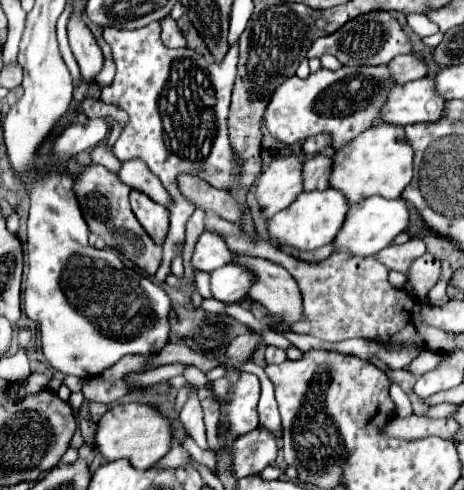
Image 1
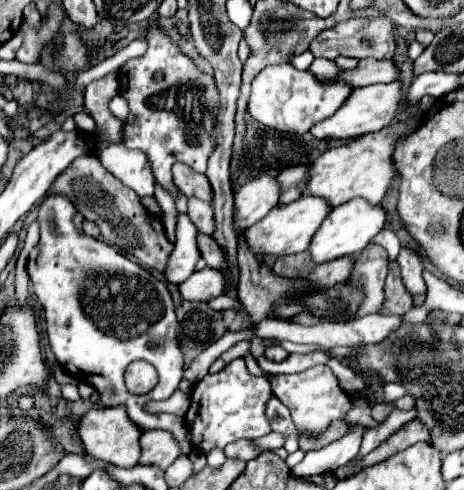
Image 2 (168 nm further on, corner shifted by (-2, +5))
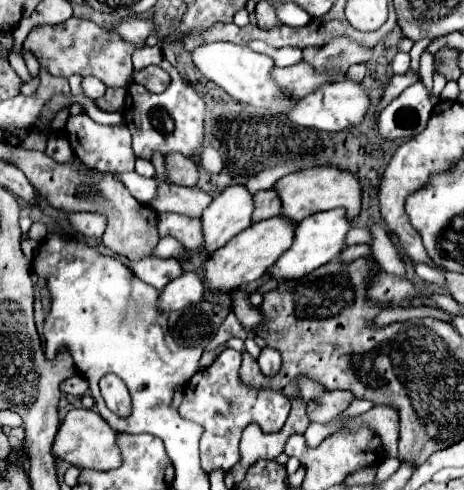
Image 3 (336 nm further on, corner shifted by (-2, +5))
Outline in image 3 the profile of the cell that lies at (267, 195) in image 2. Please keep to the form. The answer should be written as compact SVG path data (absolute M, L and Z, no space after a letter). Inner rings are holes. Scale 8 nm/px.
M244 185L226 187L220 195L216 195L200 215L204 245L198 255L210 257L234 235L244 231L250 225L252 211L252 193Z

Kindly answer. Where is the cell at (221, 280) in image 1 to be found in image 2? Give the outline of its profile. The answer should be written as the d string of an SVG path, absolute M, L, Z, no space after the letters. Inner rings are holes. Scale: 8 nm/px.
M206 267L202 271L194 271L192 277L180 285L180 293L188 301L208 301L212 297L224 295L228 283L230 281L222 271Z

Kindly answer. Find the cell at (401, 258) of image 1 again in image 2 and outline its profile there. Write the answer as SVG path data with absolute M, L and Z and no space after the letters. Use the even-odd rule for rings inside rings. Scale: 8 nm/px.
M402 247L398 253L396 263L400 265L400 273L402 273L402 283L408 289L410 295L416 293L424 293L426 285L424 285L424 263L422 263L422 255L410 247Z

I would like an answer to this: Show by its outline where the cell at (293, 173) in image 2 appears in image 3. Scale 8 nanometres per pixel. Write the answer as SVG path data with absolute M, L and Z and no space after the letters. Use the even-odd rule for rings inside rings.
M258 191L254 195L254 215L252 215L252 221L260 221L260 219L270 219L274 215L280 213L280 199L278 197L272 197L272 191Z

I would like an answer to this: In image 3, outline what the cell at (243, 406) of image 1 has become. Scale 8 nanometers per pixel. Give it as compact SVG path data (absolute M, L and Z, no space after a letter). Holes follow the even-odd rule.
M224 349L218 359L198 371L184 387L184 397L178 407L178 413L182 419L196 421L204 427L204 435L200 439L200 457L202 467L212 473L216 469L230 471L236 463L240 463L240 439L242 431L250 423L258 423L264 433L278 433L286 417L290 413L290 401L282 393L264 391L264 389L252 389L244 385L238 377L242 355L234 349Z

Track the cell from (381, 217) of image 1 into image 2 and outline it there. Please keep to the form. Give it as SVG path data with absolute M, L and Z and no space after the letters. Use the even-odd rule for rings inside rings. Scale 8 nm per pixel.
M356 197L330 211L326 221L314 235L308 251L312 253L314 263L326 263L338 257L356 255L368 247L368 243L386 227L386 223L388 223L388 213L382 205L368 205L368 201L364 201L362 197Z

